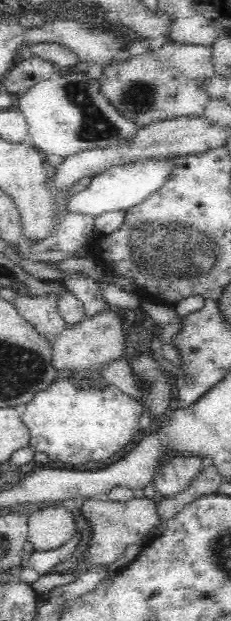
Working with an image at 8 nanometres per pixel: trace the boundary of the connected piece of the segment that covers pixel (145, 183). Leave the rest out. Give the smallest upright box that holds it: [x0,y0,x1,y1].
[67,155,177,216]

